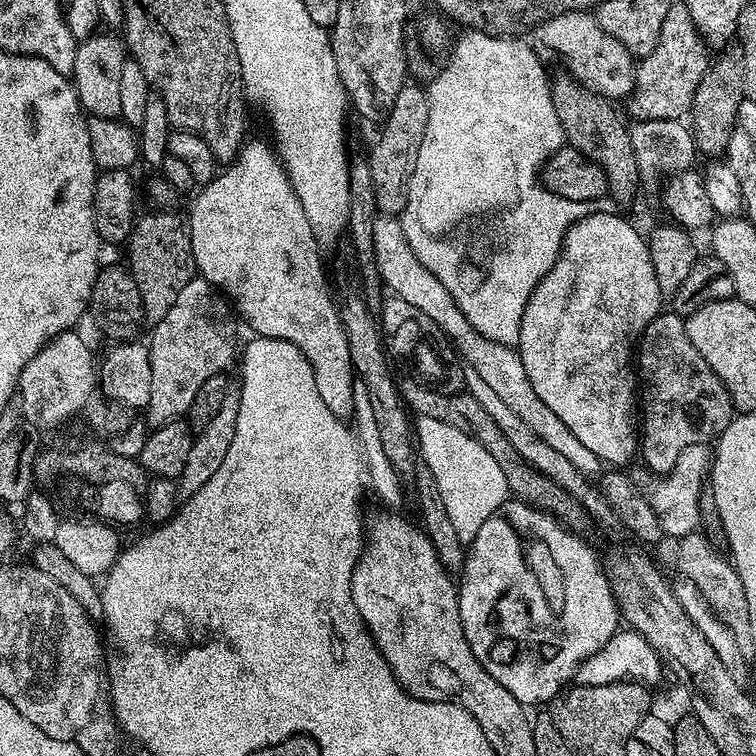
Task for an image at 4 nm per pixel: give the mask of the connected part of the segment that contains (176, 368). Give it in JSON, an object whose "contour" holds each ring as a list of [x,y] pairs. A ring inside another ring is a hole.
{"contour":[[[194,278],[190,282],[186,282],[186,286],[182,286],[182,291],[178,294],[177,300],[174,301],[174,306],[170,306],[170,310],[166,310],[164,317],[158,321],[155,321],[154,327],[156,328],[152,332],[152,340],[147,341],[148,345],[148,357],[150,358],[150,368],[152,374],[152,382],[150,384],[150,402],[146,409],[146,424],[149,429],[161,428],[166,426],[170,422],[179,420],[187,417],[188,411],[190,410],[190,402],[194,402],[194,398],[198,394],[198,389],[206,383],[206,378],[214,378],[215,376],[221,375],[225,371],[224,367],[231,362],[232,359],[237,359],[238,356],[238,344],[236,348],[236,320],[237,317],[234,315],[234,308],[231,303],[222,295],[220,289],[215,288],[209,280],[203,278]]]}

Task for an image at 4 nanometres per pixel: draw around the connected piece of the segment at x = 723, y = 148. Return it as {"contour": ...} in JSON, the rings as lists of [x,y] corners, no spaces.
{"contour":[[[733,42],[719,53],[720,56],[709,63],[706,74],[702,82],[698,82],[698,90],[694,90],[694,102],[690,113],[690,129],[695,140],[697,149],[701,153],[712,156],[708,158],[720,158],[728,151],[730,134],[734,130],[734,122],[738,118],[738,106],[744,100],[744,91],[742,90],[742,50],[739,43]]]}

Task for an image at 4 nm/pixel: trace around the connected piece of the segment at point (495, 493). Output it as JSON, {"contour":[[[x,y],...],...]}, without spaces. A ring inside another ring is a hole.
{"contour":[[[425,416],[415,421],[414,436],[418,441],[419,459],[433,470],[443,504],[454,526],[459,528],[464,538],[476,536],[478,530],[482,530],[482,522],[486,522],[486,518],[490,518],[494,510],[498,510],[509,499],[508,483],[506,474],[502,474],[502,466],[494,462],[494,454],[490,454],[490,450],[479,447],[476,440],[462,430],[434,422]]]}

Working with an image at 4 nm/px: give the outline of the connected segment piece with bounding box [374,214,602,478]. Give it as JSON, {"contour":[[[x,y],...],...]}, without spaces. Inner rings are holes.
{"contour":[[[380,214],[376,217],[374,258],[377,260],[378,272],[385,289],[391,295],[410,302],[417,312],[423,313],[427,321],[433,320],[456,343],[455,351],[464,355],[467,367],[476,372],[478,378],[482,378],[482,382],[486,382],[486,386],[490,386],[490,390],[494,390],[494,394],[502,398],[503,404],[513,414],[518,414],[518,418],[522,418],[522,422],[526,422],[526,426],[530,426],[530,430],[534,430],[534,434],[538,434],[542,442],[546,442],[546,446],[558,450],[558,454],[562,454],[562,458],[566,458],[566,462],[570,462],[570,466],[574,466],[574,470],[578,470],[583,476],[596,478],[601,475],[602,465],[599,458],[586,446],[582,446],[582,442],[578,442],[574,434],[570,434],[570,426],[566,426],[566,422],[562,422],[562,418],[558,418],[558,414],[554,414],[554,410],[550,410],[550,406],[546,406],[546,402],[538,398],[534,386],[530,386],[530,378],[526,374],[526,366],[522,366],[519,351],[507,344],[494,342],[476,330],[454,302],[450,290],[446,290],[446,286],[442,286],[442,282],[438,282],[438,278],[434,278],[434,274],[430,274],[430,270],[426,270],[422,262],[418,262],[395,215]]]}

